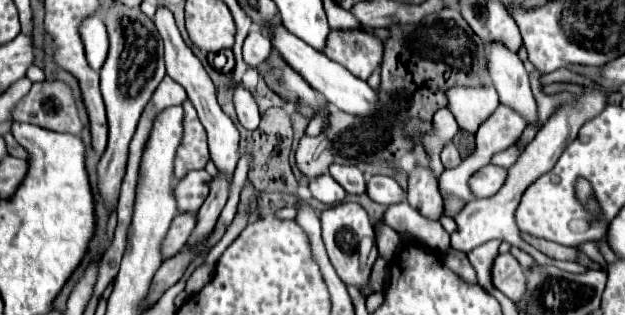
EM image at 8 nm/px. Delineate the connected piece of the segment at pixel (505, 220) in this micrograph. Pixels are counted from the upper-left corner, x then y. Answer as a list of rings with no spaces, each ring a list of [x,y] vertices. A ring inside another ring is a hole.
[[[587,88],[585,94],[583,96],[577,96],[577,100],[573,104],[561,106],[553,114],[553,118],[549,118],[547,124],[529,142],[529,146],[519,156],[517,164],[513,164],[513,168],[509,168],[509,176],[507,176],[503,188],[495,196],[491,196],[491,198],[473,200],[473,202],[465,204],[465,208],[459,214],[453,216],[453,220],[457,222],[457,232],[451,234],[451,248],[453,250],[459,250],[459,252],[471,252],[473,248],[477,248],[477,246],[481,246],[481,244],[497,238],[497,240],[505,240],[511,246],[517,246],[517,248],[525,250],[540,266],[554,265],[574,274],[585,272],[587,268],[577,262],[554,260],[533,248],[527,242],[523,242],[521,230],[517,228],[517,222],[515,222],[515,210],[519,206],[519,200],[521,200],[525,188],[529,188],[529,184],[533,184],[533,180],[537,180],[541,174],[545,174],[545,172],[549,172],[553,168],[553,164],[559,160],[559,156],[565,152],[565,148],[577,138],[577,130],[581,128],[581,124],[589,116],[593,116],[593,112],[601,112],[601,104],[607,104],[605,94],[599,92],[599,90]],[[577,108],[581,108],[581,112],[577,112]]]

